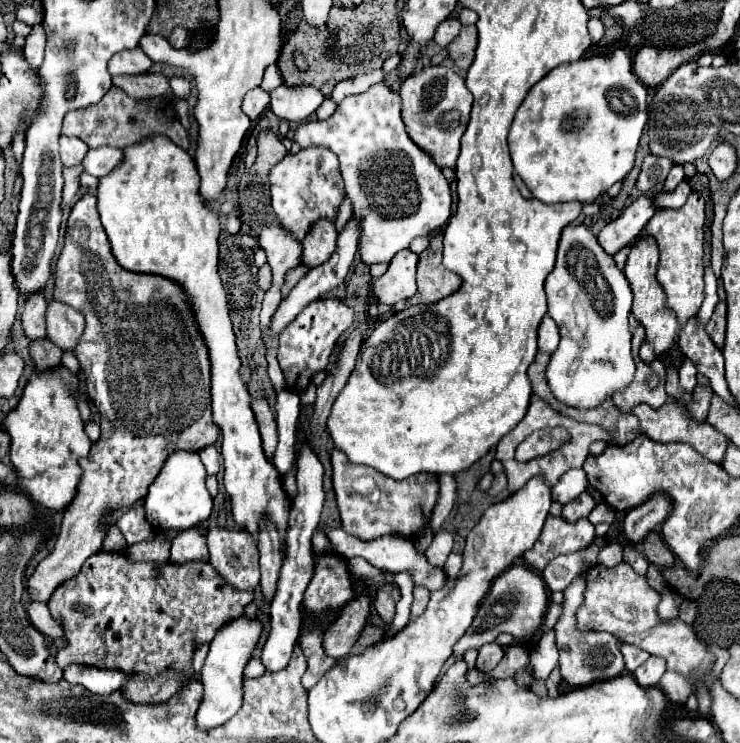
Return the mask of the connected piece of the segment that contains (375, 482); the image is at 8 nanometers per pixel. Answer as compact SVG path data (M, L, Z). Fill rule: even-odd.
M340 450L332 452L332 486L342 528L364 542L382 538L384 534L400 534L402 538L416 540L420 530L430 524L430 516L440 494L440 484L434 474L414 474L406 480L392 480L374 468L350 464L346 454ZM366 488L372 492L364 494Z

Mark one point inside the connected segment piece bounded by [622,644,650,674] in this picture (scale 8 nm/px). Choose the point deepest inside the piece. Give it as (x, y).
(634, 656)

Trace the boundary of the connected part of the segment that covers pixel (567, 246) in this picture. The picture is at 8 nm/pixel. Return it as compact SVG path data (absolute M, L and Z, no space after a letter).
M566 226L562 230L556 268L546 278L546 296L548 296L548 314L558 324L560 344L558 350L552 352L550 362L546 366L546 382L552 394L566 406L590 410L600 406L602 400L612 398L614 392L630 386L636 364L630 352L630 330L628 316L632 306L632 292L622 270L616 268L616 262L604 248L598 244L596 236L584 226Z

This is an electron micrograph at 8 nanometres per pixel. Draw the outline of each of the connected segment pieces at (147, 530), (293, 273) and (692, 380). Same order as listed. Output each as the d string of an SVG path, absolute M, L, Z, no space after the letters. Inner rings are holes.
M132 506L124 516L120 516L116 520L116 526L120 528L126 544L134 544L134 542L146 542L146 538L154 538L154 528L148 524L144 508L140 506Z
M300 264L300 266L292 268L292 270L288 270L286 282L284 282L284 286L282 286L282 296L286 296L286 294L292 290L292 286L294 286L306 272L308 272L308 266L304 266L304 264Z
M690 360L684 362L684 366L680 368L678 376L680 376L680 388L682 388L682 392L692 392L694 386L698 384L696 382L696 368L694 368L694 364Z

